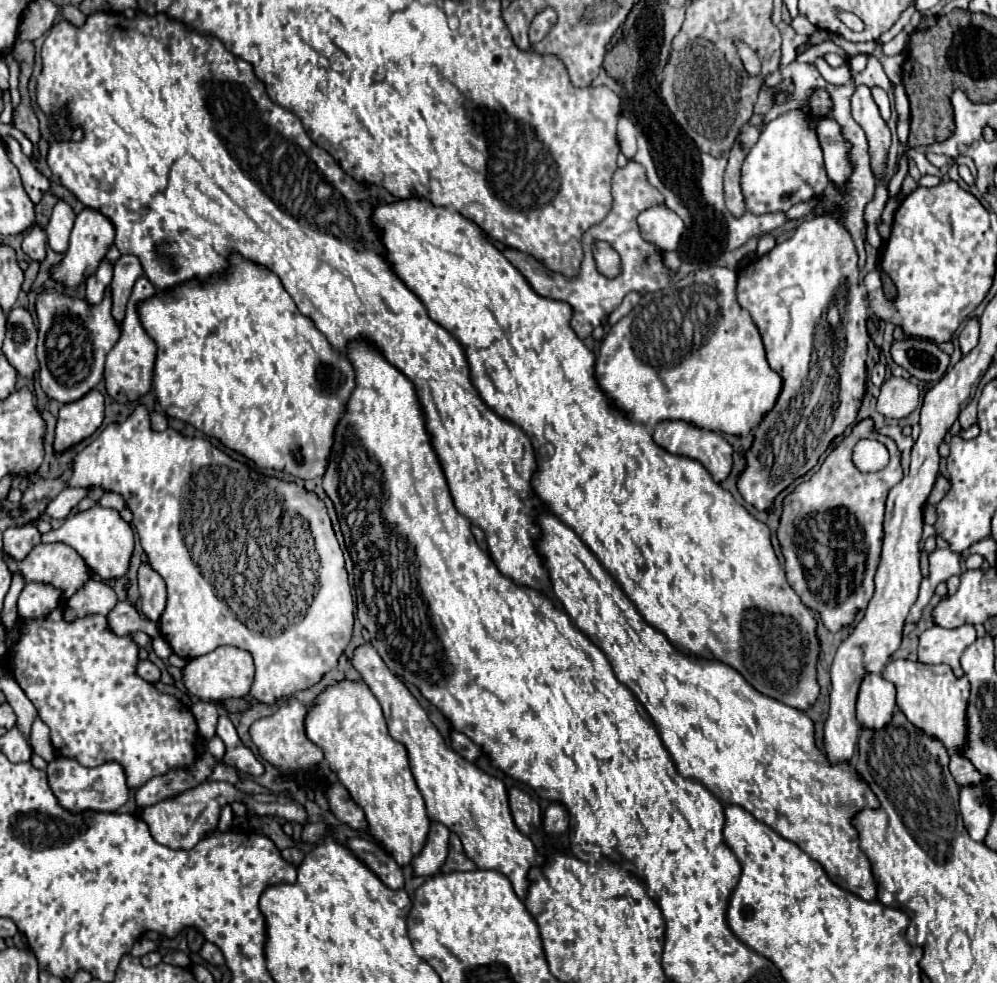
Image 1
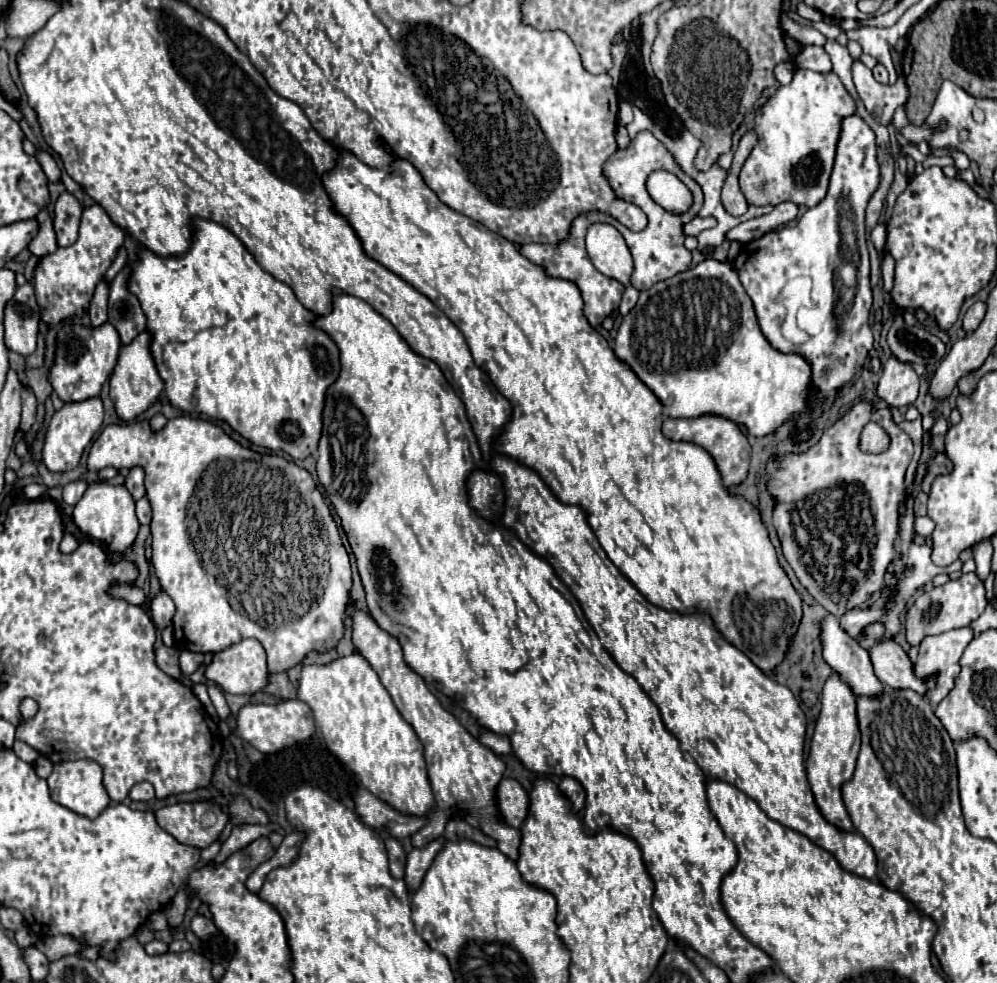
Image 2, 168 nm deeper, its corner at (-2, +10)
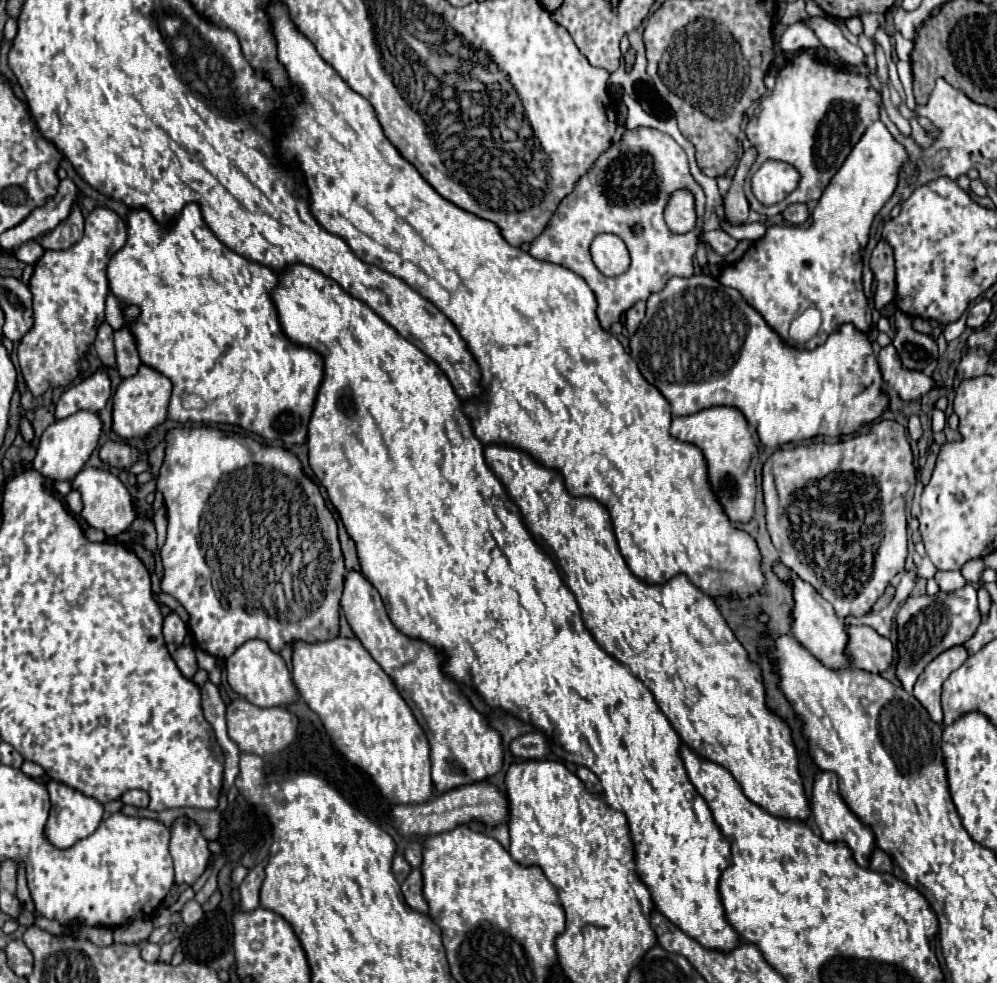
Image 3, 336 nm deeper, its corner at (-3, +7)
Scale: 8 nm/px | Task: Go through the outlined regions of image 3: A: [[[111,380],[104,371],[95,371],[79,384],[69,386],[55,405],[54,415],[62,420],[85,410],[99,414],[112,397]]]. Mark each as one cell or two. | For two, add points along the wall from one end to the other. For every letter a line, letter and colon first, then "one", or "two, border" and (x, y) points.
A: one

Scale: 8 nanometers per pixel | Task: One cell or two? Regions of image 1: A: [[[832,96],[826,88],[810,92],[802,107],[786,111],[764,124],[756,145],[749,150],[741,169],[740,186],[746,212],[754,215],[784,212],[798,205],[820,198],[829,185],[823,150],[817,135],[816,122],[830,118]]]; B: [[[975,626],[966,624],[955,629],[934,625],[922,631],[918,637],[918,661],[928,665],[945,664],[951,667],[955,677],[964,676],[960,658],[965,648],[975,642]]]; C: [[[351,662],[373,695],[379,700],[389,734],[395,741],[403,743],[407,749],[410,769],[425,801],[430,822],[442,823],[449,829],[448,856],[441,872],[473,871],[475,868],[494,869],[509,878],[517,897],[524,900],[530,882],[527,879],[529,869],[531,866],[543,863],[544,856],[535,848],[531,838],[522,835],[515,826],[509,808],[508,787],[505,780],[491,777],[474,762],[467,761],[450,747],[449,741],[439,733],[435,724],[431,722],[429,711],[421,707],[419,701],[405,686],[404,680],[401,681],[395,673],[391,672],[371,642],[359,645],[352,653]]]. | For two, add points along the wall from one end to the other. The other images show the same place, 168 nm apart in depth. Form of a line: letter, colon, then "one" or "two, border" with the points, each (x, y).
A: one
B: one
C: two, border (450, 832), (453, 831), (456, 834), (464, 852), (477, 867)

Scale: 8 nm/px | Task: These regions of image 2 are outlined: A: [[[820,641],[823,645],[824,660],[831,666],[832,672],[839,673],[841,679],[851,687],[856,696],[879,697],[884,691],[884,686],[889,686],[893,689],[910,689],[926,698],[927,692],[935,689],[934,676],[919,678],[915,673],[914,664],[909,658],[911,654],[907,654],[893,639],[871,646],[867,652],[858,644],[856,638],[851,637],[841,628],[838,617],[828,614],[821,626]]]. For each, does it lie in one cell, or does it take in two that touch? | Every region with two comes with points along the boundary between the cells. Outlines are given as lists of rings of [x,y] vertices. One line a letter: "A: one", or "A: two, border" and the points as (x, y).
A: two, border (869, 652), (873, 672), (884, 685)

